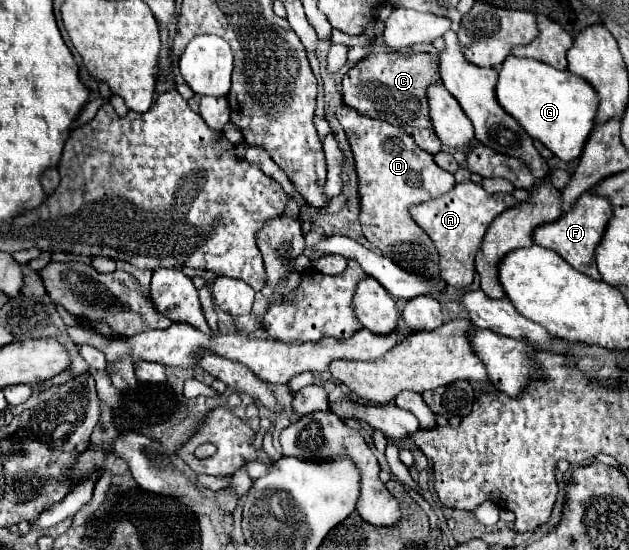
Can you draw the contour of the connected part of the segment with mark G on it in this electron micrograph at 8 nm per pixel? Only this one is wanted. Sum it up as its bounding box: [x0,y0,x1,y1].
[497,56,599,162]

